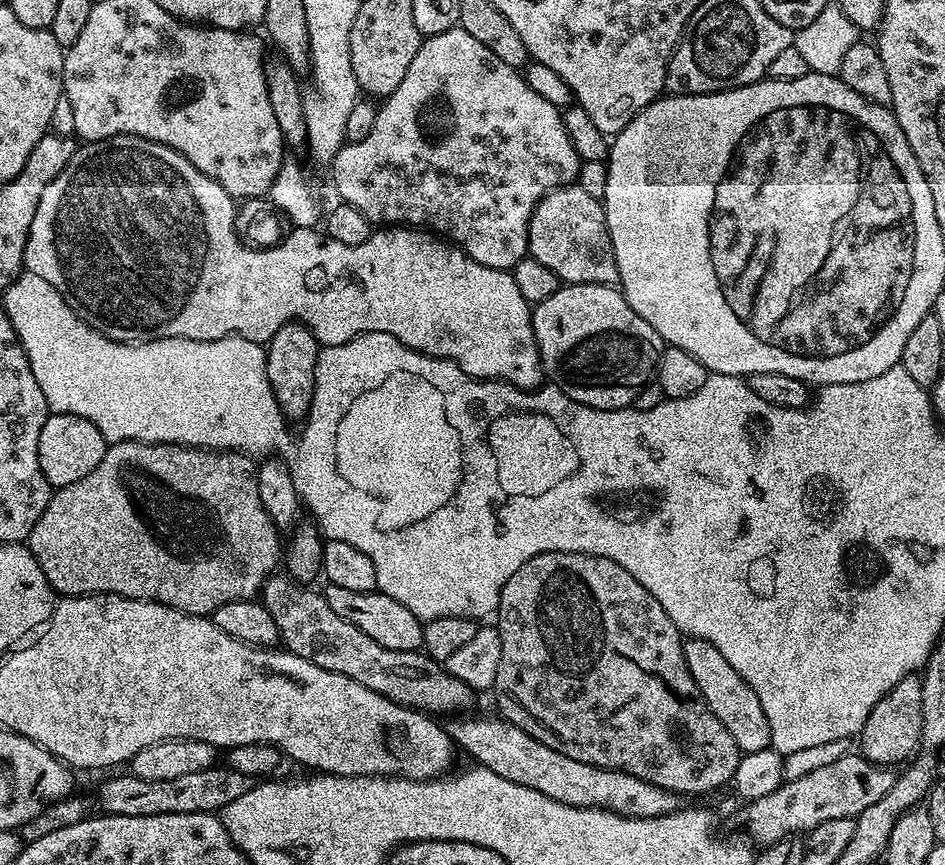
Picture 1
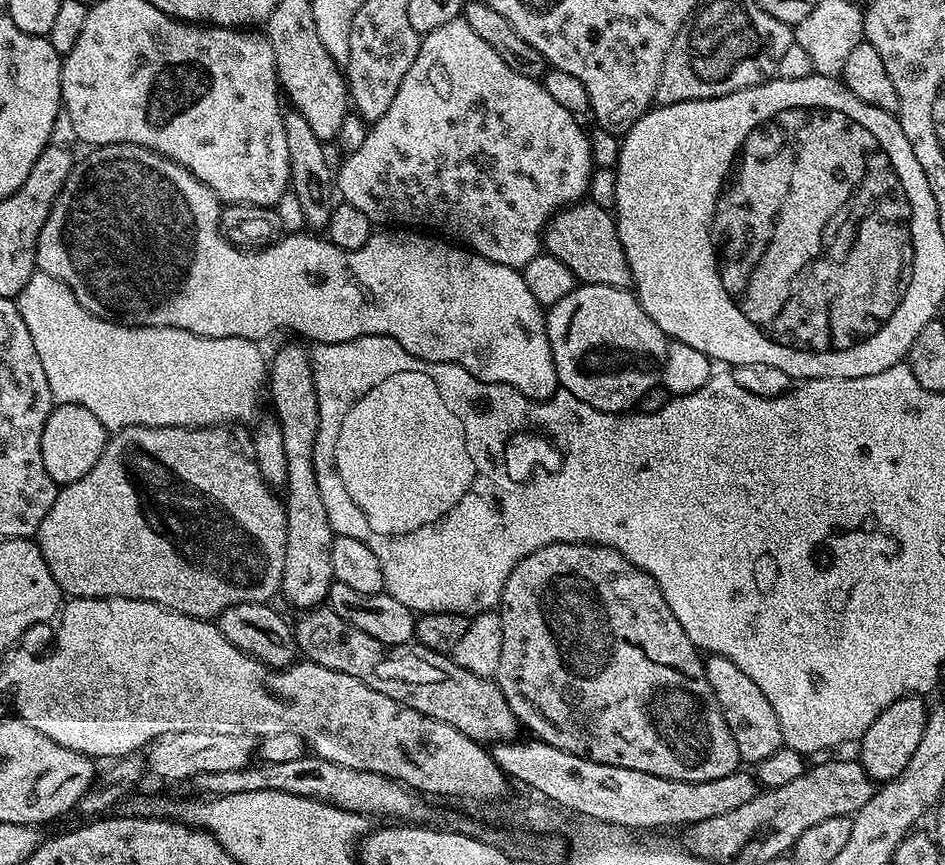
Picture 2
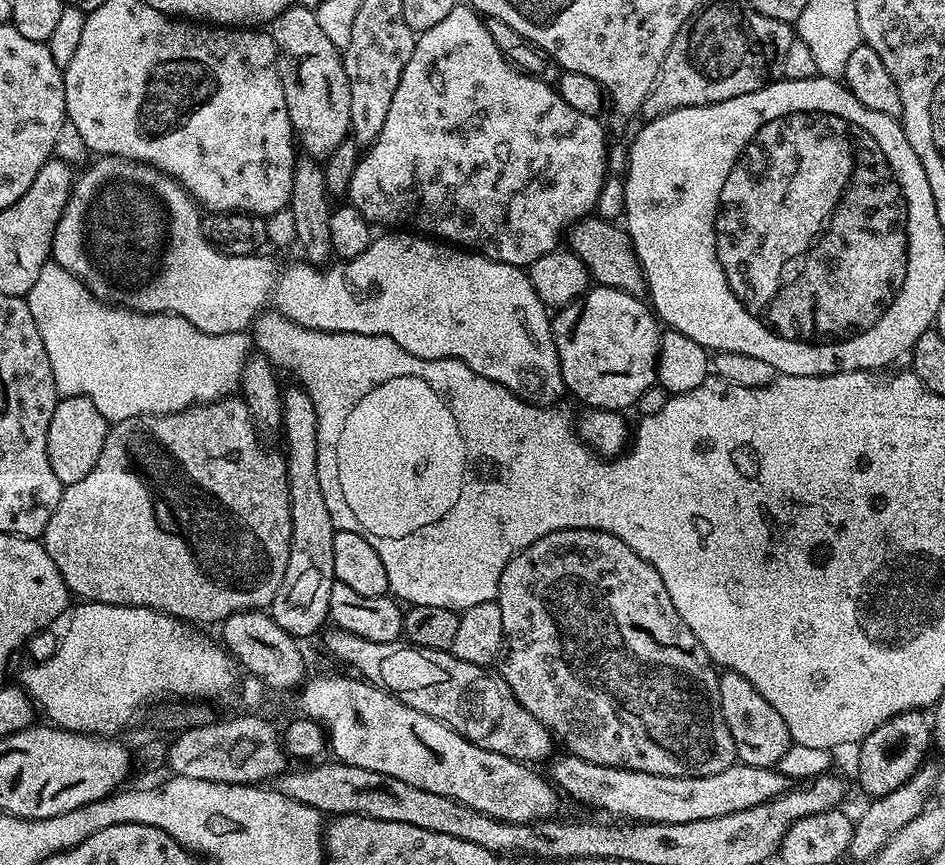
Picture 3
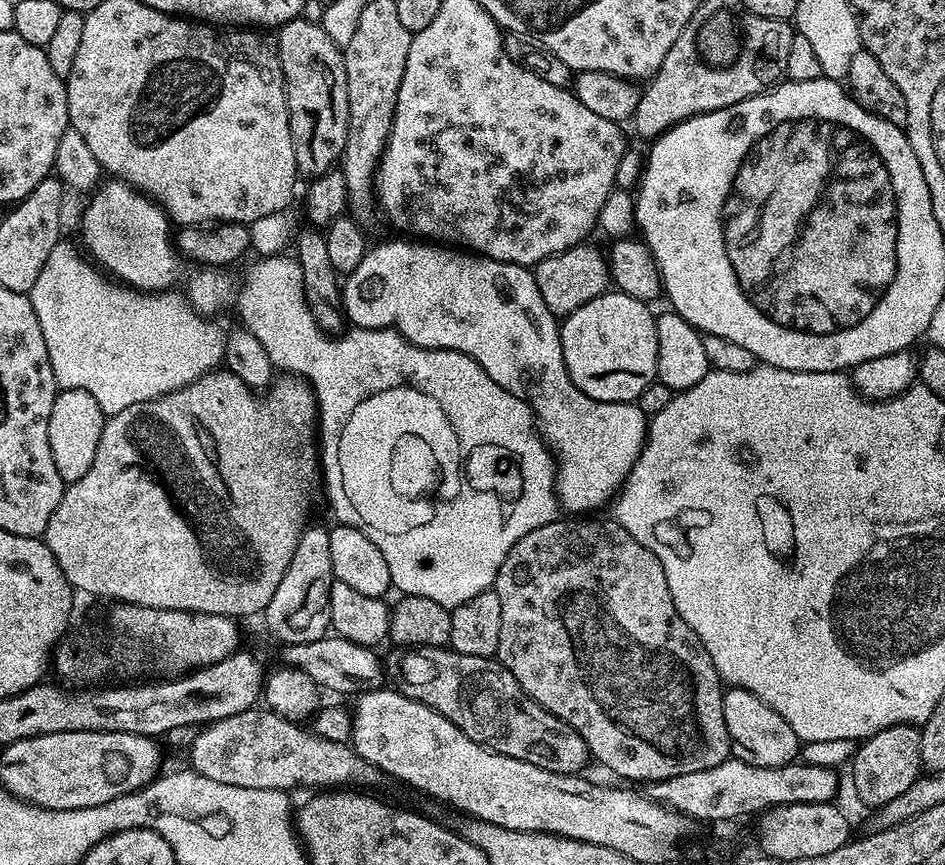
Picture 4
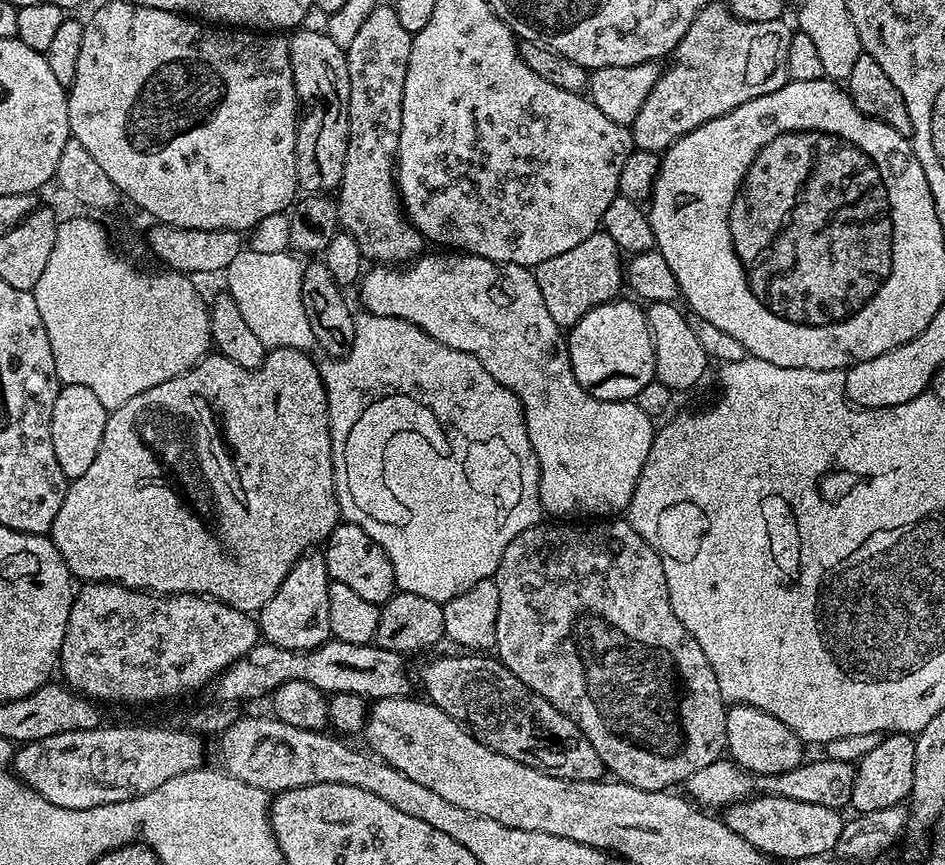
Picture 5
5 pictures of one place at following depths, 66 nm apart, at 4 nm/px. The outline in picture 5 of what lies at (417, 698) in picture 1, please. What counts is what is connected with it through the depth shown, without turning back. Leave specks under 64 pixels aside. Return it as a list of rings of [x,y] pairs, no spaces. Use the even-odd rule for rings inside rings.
[[[488,654],[456,655],[460,656],[440,656],[430,661],[420,672],[420,684],[430,703],[457,720],[474,739],[554,778],[586,782],[605,775],[602,758],[590,746],[590,738],[546,698],[526,687],[499,659]]]

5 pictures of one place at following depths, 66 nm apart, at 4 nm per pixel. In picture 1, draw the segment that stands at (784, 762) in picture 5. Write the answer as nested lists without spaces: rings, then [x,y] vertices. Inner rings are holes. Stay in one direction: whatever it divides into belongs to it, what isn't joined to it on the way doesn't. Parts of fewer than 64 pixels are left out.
[[[685,639],[684,657],[702,698],[710,706],[718,722],[722,722],[722,726],[730,730],[730,738],[734,738],[741,753],[769,747],[772,739],[770,738],[770,722],[766,720],[766,710],[762,710],[762,702],[758,702],[755,688],[747,684],[742,674],[738,674],[738,670],[734,670],[734,666],[730,666],[730,662],[722,658],[721,652],[705,640]]]

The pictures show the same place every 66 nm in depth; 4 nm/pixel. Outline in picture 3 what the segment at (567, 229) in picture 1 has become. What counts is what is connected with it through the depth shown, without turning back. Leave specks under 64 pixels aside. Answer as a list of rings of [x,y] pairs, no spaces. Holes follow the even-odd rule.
[[[593,214],[572,225],[566,236],[566,244],[573,254],[586,266],[589,277],[599,287],[622,290],[631,296],[643,297],[648,291],[648,283],[634,250],[631,238],[619,223],[601,220]]]

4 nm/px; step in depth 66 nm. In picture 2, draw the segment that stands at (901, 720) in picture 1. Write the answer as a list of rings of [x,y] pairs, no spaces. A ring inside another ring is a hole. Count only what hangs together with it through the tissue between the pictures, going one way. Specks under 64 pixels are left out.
[[[920,694],[898,698],[898,702],[886,706],[886,710],[870,722],[870,730],[860,737],[858,759],[873,782],[890,781],[906,770],[906,762],[910,762],[914,750],[918,750],[918,742],[922,742],[922,730],[926,730],[928,708],[924,700]]]

